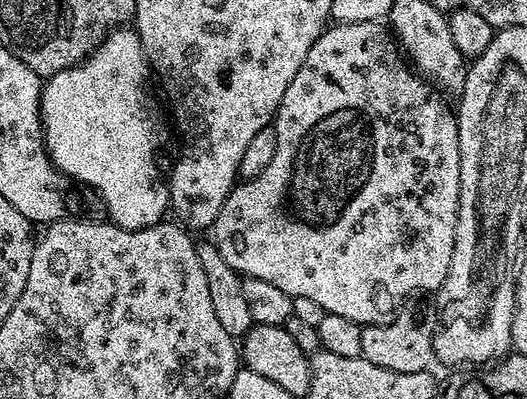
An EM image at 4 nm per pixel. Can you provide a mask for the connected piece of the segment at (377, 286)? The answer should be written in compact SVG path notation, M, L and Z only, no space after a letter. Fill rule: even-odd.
M384 22L375 23L338 23L326 26L321 35L311 45L299 73L295 73L295 81L287 85L287 93L283 93L283 101L279 105L275 116L275 130L277 133L277 144L275 145L275 157L271 157L271 165L259 173L257 179L246 179L238 182L233 188L233 192L223 201L223 209L219 209L219 217L215 217L211 228L211 242L219 249L223 261L231 265L242 276L250 275L259 277L259 281L271 281L271 285L276 285L278 289L283 289L283 293L293 297L308 297L311 301L316 301L318 305L323 305L323 309L330 315L339 317L351 317L351 321L368 325L371 323L386 322L389 306L392 305L393 299L401 299L404 295L409 295L412 291L430 291L436 293L441 290L443 281L447 277L447 269L451 269L451 253L455 253L455 225L457 224L457 210L459 209L459 189L461 188L461 154L459 153L459 133L457 132L456 114L448 107L442 96L422 76L418 75L416 70L407 62L396 38L391 34L390 28Z

